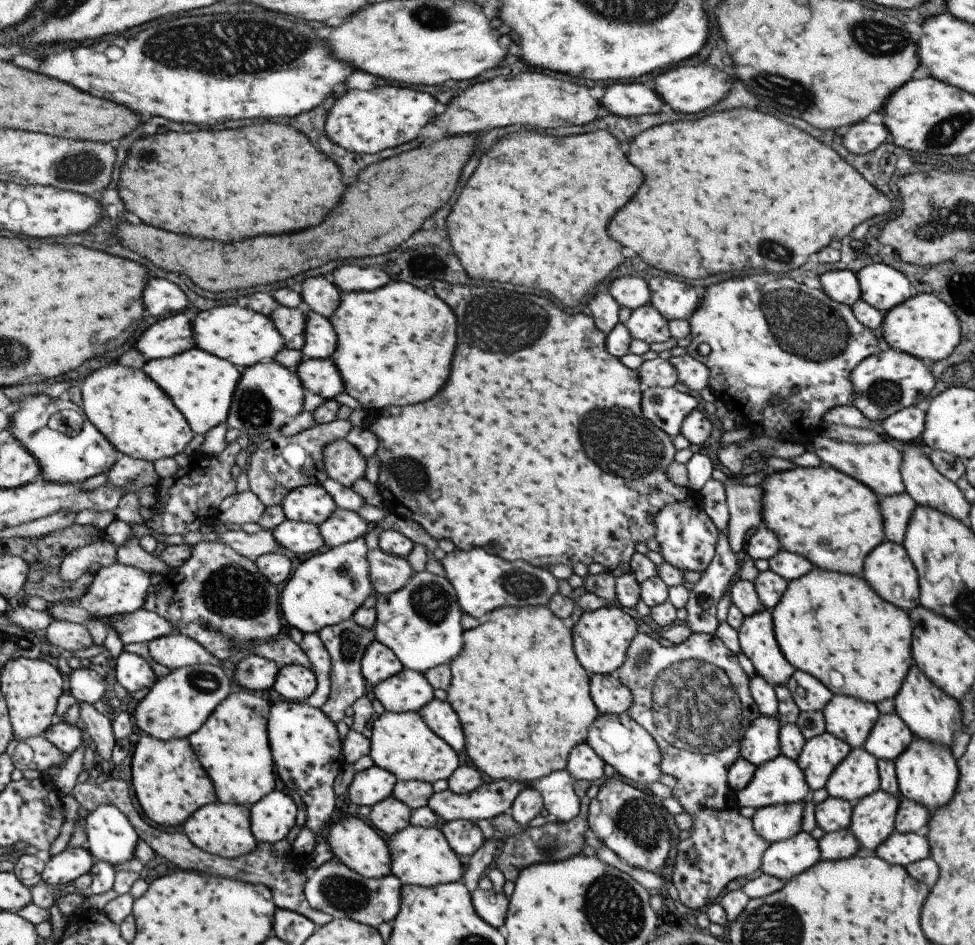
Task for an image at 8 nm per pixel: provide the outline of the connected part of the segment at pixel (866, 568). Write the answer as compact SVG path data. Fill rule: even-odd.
M883 540L872 552L863 559L863 579L873 589L873 592L889 604L908 612L918 605L919 585L918 574L909 560L902 544Z

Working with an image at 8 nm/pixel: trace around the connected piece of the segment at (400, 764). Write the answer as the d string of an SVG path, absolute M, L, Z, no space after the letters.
M383 711L369 727L371 737L368 739L368 755L373 765L394 773L397 781L432 783L435 780L447 780L459 766L457 753L444 740L431 732L420 712Z

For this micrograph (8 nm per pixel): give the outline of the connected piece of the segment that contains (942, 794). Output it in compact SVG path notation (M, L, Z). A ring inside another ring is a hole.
M913 737L907 748L894 758L898 794L903 799L914 800L923 808L933 812L946 805L957 786L957 766L949 747Z

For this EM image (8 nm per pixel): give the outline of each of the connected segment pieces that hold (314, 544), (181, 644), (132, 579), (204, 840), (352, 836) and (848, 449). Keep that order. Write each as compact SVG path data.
M287 519L274 528L273 534L281 548L291 555L307 556L326 544L320 528L313 523Z
M179 632L152 640L148 648L153 660L173 671L187 665L219 663L199 641Z
M115 563L101 567L95 580L88 588L87 594L79 599L79 604L94 617L109 619L119 615L130 615L133 611L143 609L151 592L151 573L143 569Z
M221 801L208 804L195 812L183 828L200 849L226 859L251 854L259 844L252 831L252 810L247 805L234 805Z
M356 814L337 815L324 839L339 860L368 879L381 879L382 876L389 875L389 862L393 862L389 860L390 850L387 850L383 838L373 828L369 828L367 822L363 822Z
M817 434L810 440L810 443L804 446L804 450L814 454L822 464L829 465L836 471L841 471L843 474L858 480L870 488L877 497L901 494L904 491L900 475L902 454L895 446L883 441L883 438L873 444L860 445Z

